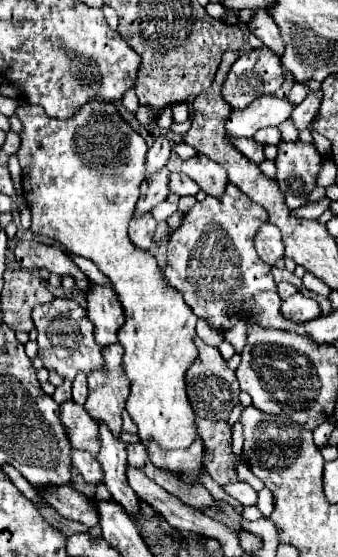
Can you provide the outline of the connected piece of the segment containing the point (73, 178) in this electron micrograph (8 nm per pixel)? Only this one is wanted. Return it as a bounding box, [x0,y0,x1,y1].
[16,100,206,482]

